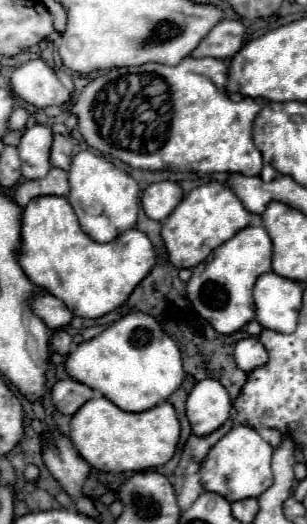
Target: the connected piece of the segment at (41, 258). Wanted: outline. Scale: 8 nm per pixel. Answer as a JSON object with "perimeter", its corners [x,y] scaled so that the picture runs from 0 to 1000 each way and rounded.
{"perimeter":[[[208,374],[111,378],[72,405],[65,508],[117,546],[195,569],[241,603],[326,607],[397,584],[502,504],[508,481],[469,443],[423,435],[365,462],[326,466],[267,443]]]}

